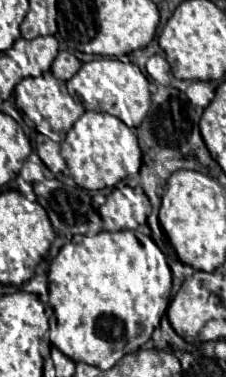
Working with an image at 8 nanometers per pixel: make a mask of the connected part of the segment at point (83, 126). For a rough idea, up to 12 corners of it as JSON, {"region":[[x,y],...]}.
{"region":[[121,119],[75,121],[61,155],[83,189],[135,175],[142,152]]}

